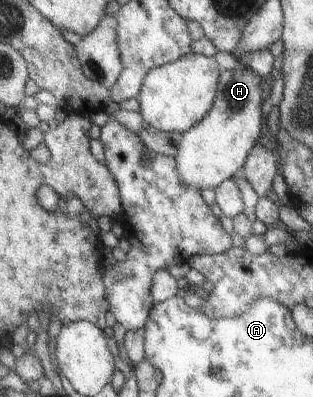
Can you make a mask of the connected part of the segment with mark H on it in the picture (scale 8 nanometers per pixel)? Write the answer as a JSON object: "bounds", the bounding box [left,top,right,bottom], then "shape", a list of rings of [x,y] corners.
{"bounds":[174,68,263,189],"shape":[[[248,68],[245,71],[242,69],[220,70],[217,93],[211,111],[195,127],[181,134],[178,150],[174,153],[175,163],[177,163],[175,171],[181,183],[185,183],[187,187],[195,187],[195,189],[214,189],[222,181],[233,178],[242,167],[261,136],[263,99],[260,83],[262,80],[259,73]]]}

